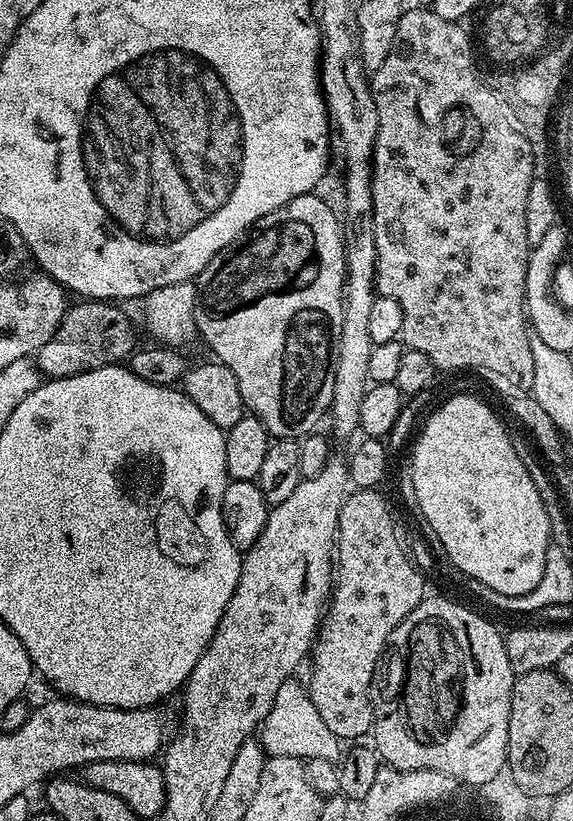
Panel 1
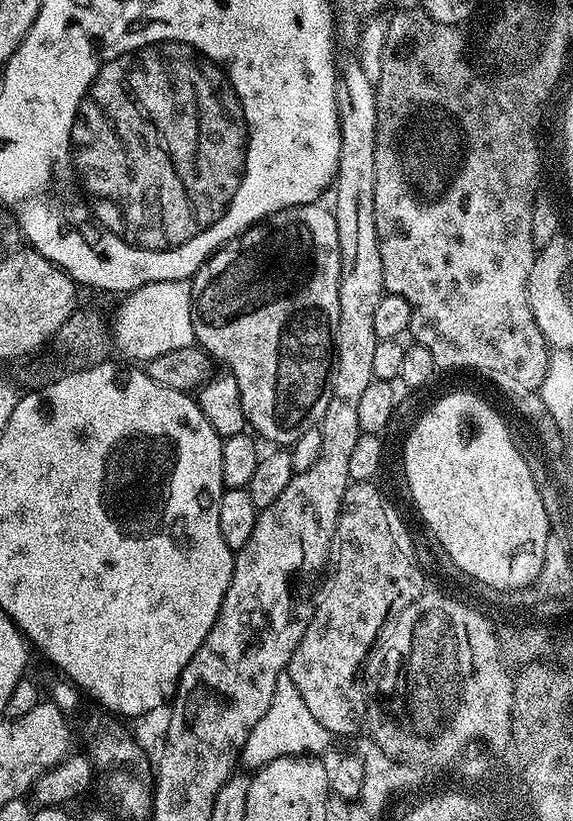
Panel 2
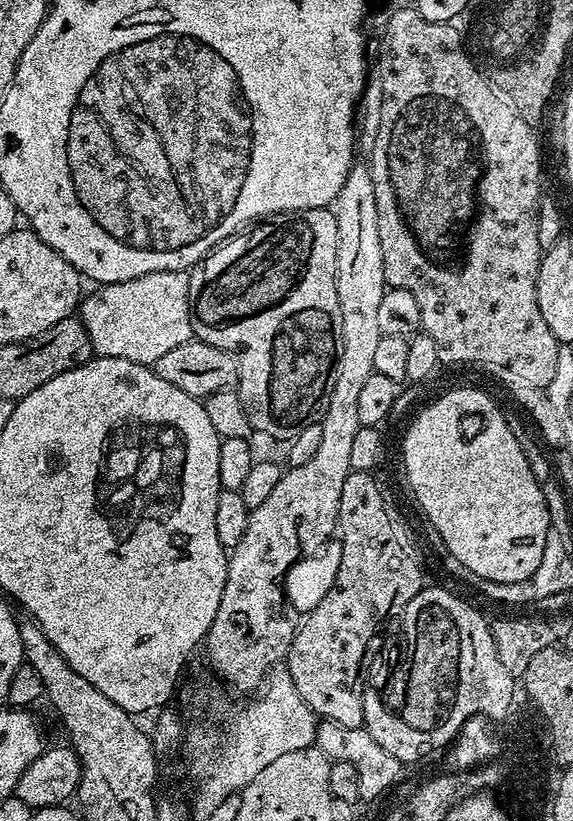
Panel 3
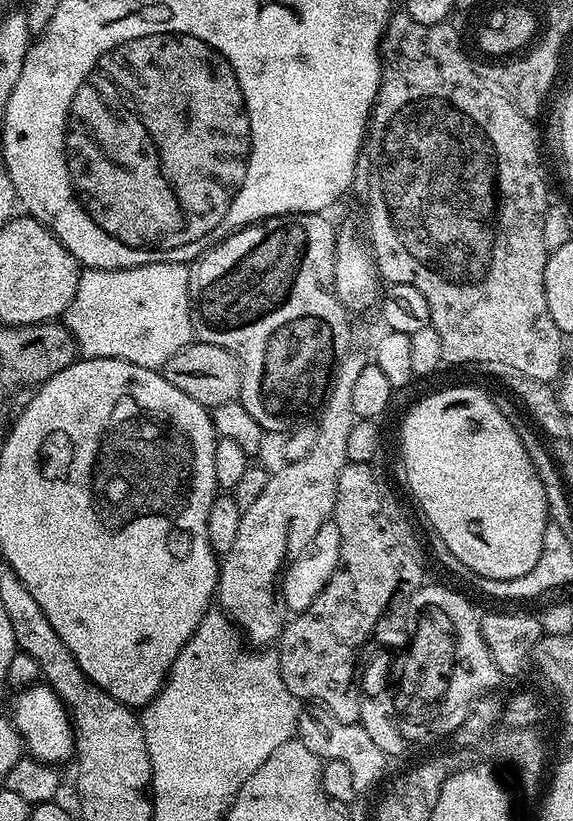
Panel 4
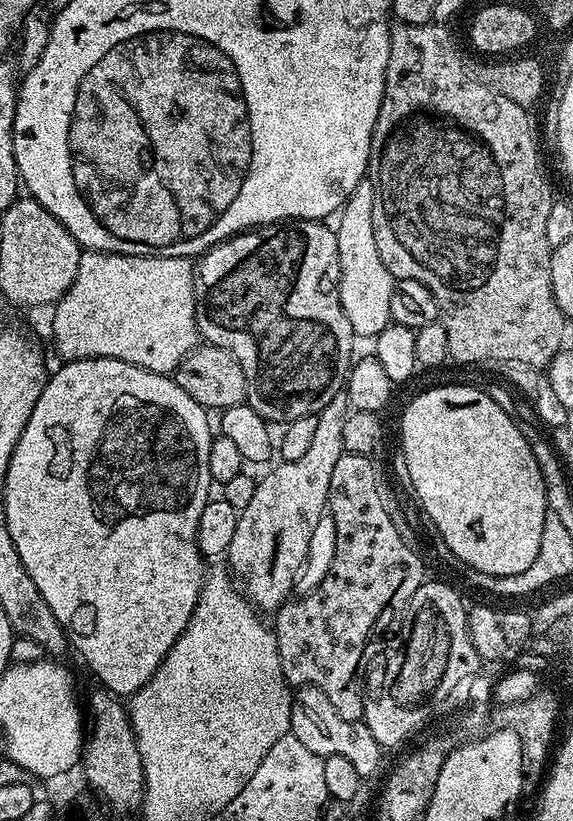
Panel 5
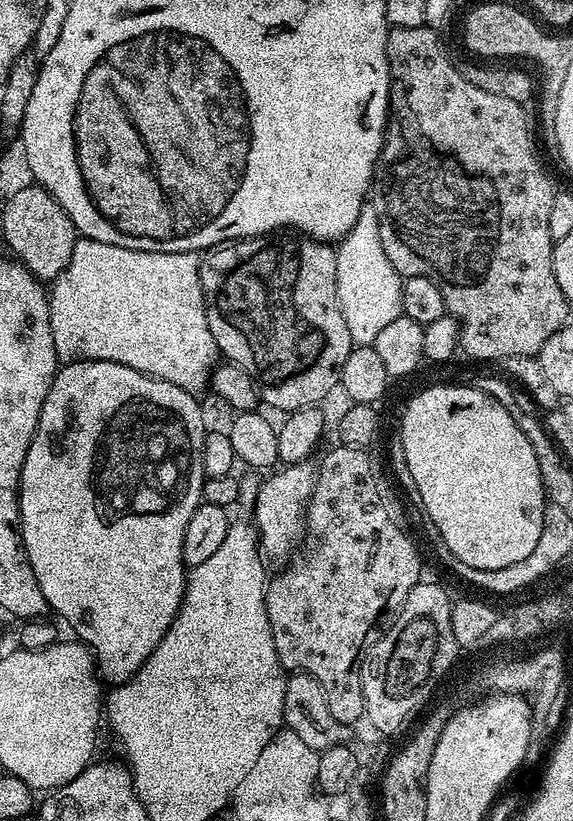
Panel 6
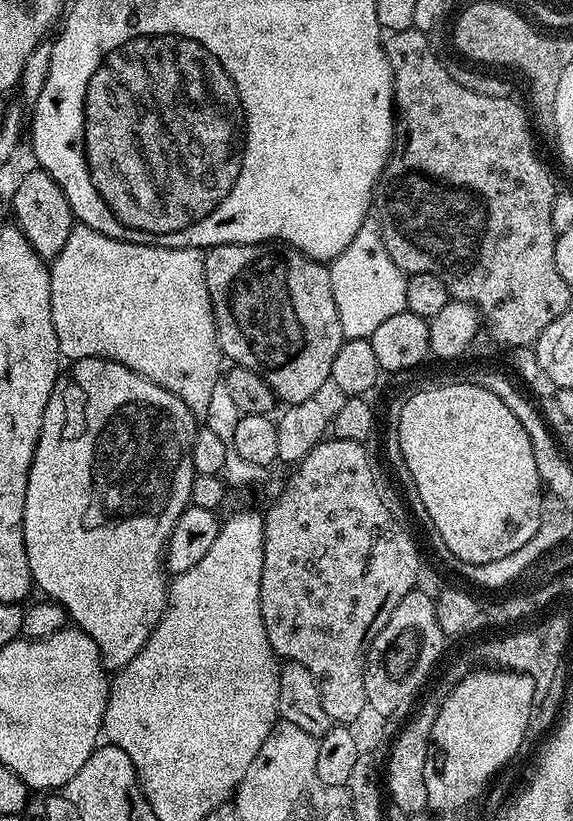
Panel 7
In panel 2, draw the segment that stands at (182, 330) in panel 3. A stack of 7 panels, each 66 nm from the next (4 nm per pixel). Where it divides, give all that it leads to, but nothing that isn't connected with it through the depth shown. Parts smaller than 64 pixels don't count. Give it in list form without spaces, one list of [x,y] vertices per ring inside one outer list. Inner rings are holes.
[[[167,280],[166,282],[150,282],[141,288],[127,293],[124,300],[110,316],[111,343],[115,351],[120,351],[125,361],[147,362],[158,358],[158,354],[166,354],[170,350],[182,350],[196,344],[194,322],[192,321],[192,286],[187,280]]]

